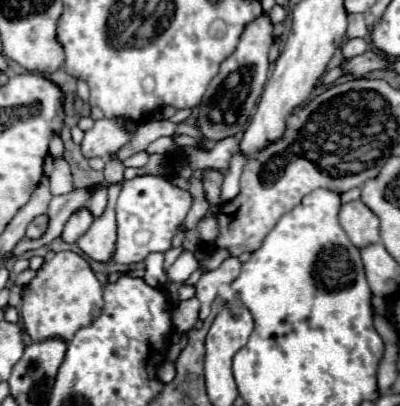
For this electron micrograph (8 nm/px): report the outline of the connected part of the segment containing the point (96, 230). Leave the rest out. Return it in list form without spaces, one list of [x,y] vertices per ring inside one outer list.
[[[126,177],[120,181],[120,183],[114,183],[108,187],[108,207],[104,211],[104,215],[100,219],[94,219],[92,227],[88,229],[88,233],[84,237],[78,239],[78,247],[94,261],[98,263],[110,263],[112,261],[112,251],[116,249],[116,215],[114,215],[114,205],[116,205],[116,199],[118,199],[118,193],[120,193],[120,187],[122,183],[126,181]]]

